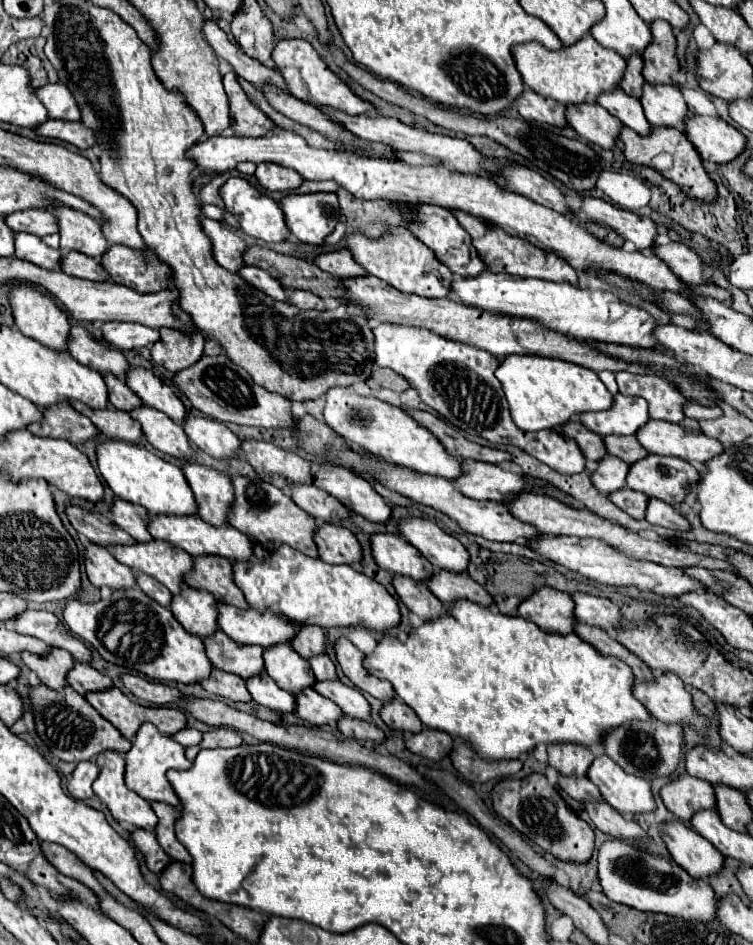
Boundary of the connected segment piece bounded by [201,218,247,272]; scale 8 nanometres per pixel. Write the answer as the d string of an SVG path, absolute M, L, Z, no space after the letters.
M201 218L201 228L211 240L213 258L217 260L219 266L231 272L243 266L241 254L245 252L247 244L241 238L237 238L235 234L225 230L217 220L211 220L211 218Z

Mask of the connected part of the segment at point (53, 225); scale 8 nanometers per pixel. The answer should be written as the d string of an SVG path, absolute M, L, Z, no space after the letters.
M27 208L27 210L17 210L3 218L5 218L5 224L15 232L29 232L41 238L57 232L57 220L49 210Z

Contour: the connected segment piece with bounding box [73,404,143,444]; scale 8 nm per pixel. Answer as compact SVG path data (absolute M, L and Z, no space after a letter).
M73 404L73 408L85 414L109 440L121 440L121 442L131 442L131 444L139 444L143 440L141 424L133 420L127 412L121 412L117 408L105 408L97 412L85 404Z

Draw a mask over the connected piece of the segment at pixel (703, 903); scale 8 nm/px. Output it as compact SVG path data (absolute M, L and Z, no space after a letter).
M609 840L599 848L599 880L613 902L645 912L663 912L687 922L717 920L717 896L709 882L693 880L673 860L645 854L625 840Z

